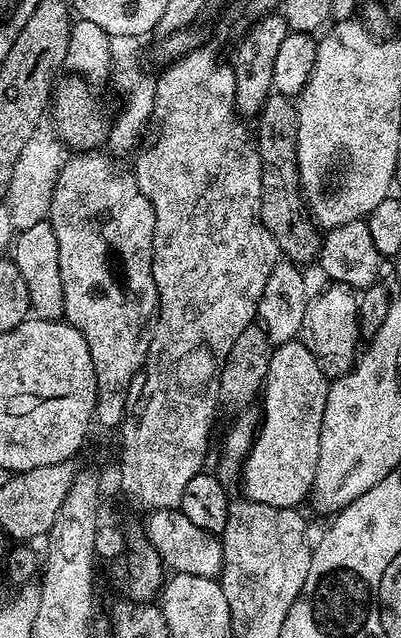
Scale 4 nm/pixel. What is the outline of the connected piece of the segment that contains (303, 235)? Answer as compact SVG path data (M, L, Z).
M272 94L261 106L253 124L253 139L261 158L261 219L273 234L280 253L299 266L318 261L321 232L311 219L299 186L297 166L297 118L292 97Z

